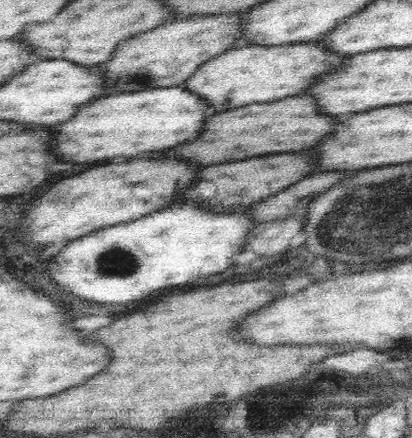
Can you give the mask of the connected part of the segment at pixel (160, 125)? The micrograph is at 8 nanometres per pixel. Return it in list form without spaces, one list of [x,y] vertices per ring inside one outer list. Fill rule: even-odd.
[[[179,86],[100,97],[84,103],[68,123],[56,125],[52,151],[60,159],[76,163],[164,151],[196,139],[214,111],[216,109],[196,93]],[[70,141],[72,149],[82,151],[70,151]]]

